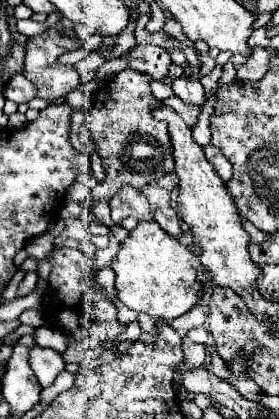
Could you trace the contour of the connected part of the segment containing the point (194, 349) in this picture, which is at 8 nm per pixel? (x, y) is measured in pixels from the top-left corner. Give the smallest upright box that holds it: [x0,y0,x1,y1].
[183,337,205,371]

